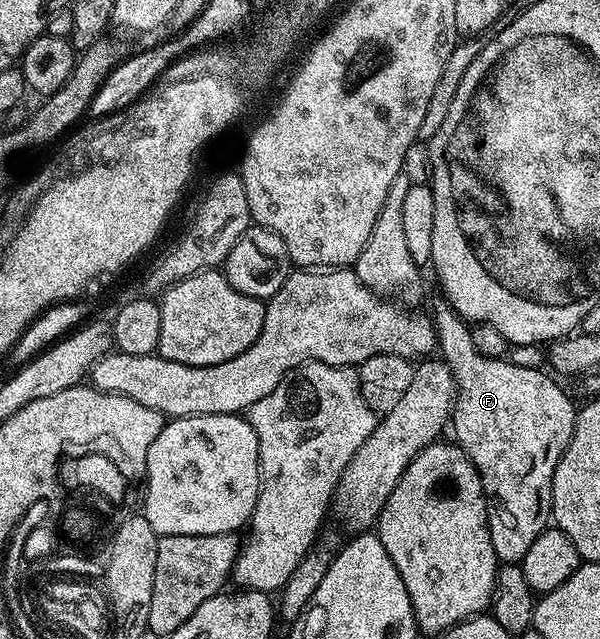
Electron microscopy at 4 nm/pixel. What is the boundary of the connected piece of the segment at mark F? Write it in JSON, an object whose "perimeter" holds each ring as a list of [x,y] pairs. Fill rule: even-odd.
{"perimeter":[[[437,294],[434,298],[431,315],[433,328],[437,331],[440,359],[449,367],[457,384],[451,432],[453,428],[457,435],[457,447],[469,456],[469,461],[481,476],[485,498],[489,502],[491,546],[495,546],[498,561],[501,564],[518,563],[525,557],[527,550],[531,550],[535,538],[539,538],[539,534],[550,527],[553,515],[553,471],[571,442],[578,409],[573,408],[572,398],[556,384],[558,381],[548,371],[515,366],[508,358],[492,360],[478,354],[475,342],[471,342],[470,325],[453,311],[444,295]]]}

